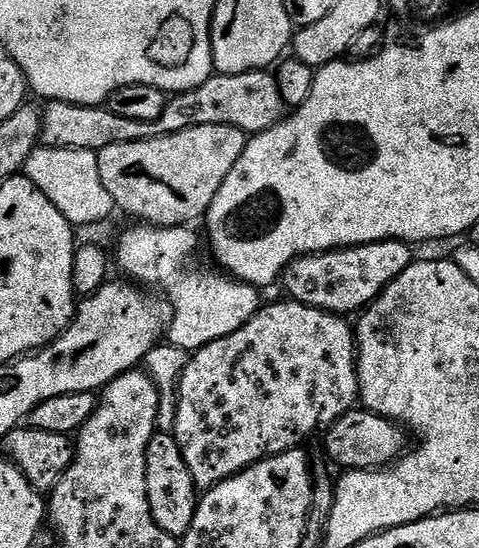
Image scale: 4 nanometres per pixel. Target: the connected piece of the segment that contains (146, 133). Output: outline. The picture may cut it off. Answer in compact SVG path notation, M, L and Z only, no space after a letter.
M254 70L244 74L215 74L197 88L168 97L165 112L161 112L155 122L125 120L125 116L117 116L106 105L78 106L72 102L48 101L46 106L42 111L43 146L96 152L109 148L109 144L140 142L160 134L176 134L194 126L232 126L248 136L254 136L273 128L285 116L278 80L274 73L267 70Z

